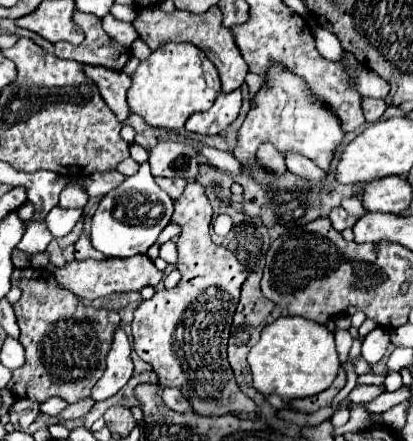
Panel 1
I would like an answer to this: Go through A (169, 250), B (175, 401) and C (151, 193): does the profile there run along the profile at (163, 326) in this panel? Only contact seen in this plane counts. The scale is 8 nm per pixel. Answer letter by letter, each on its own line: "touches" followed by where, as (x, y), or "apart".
A: touches (177, 254)
B: touches (183, 394)
C: touches (173, 210)

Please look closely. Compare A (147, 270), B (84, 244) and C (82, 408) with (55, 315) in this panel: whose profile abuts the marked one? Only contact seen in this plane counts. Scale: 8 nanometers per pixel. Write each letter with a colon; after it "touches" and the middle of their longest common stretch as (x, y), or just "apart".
A: touches (65, 287)
B: apart
C: touches (79, 399)

